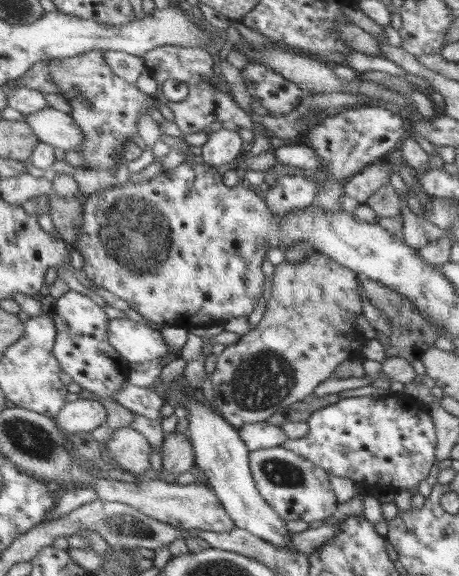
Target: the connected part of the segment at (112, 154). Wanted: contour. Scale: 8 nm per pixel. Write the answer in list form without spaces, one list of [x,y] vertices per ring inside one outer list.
[[[95,49],[67,59],[49,59],[49,76],[71,108],[71,118],[83,132],[81,158],[84,170],[113,170],[123,163],[119,156],[137,134],[137,120],[149,108],[157,107],[156,97],[142,92],[135,83],[117,76],[105,61],[104,52]]]

